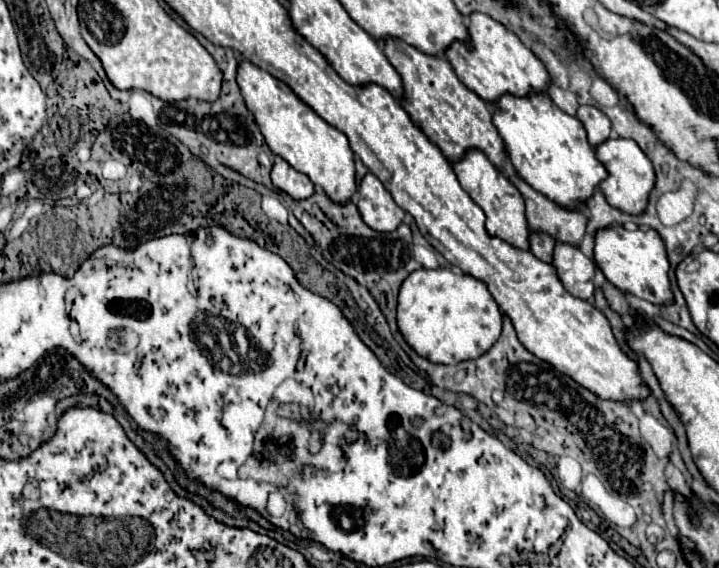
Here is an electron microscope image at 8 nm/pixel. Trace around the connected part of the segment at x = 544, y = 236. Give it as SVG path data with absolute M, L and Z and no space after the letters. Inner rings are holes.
M531 231L531 235L529 235L529 251L531 251L537 259L549 263L549 261L551 261L553 247L555 247L555 241L553 241L553 237L551 237L549 233Z

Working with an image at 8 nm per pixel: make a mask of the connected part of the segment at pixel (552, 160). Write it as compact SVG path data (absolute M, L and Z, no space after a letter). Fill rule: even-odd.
M529 93L525 97L501 95L495 101L493 125L497 127L519 177L561 207L577 207L591 197L597 185L607 177L605 167L587 141L581 121L561 111L547 93Z

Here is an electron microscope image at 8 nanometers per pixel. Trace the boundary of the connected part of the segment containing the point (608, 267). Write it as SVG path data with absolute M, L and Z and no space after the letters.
M623 225L619 227L603 227L595 233L595 249L593 249L593 261L603 271L609 283L613 283L617 289L633 293L645 301L665 305L673 301L673 293L669 287L669 261L665 253L663 239L655 229L635 229L629 231Z

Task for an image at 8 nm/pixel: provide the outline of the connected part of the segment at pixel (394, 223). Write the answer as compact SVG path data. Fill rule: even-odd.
M367 173L361 179L357 209L363 221L371 229L381 233L395 231L405 217L405 211L393 201L391 193L383 187L383 183L373 173Z

